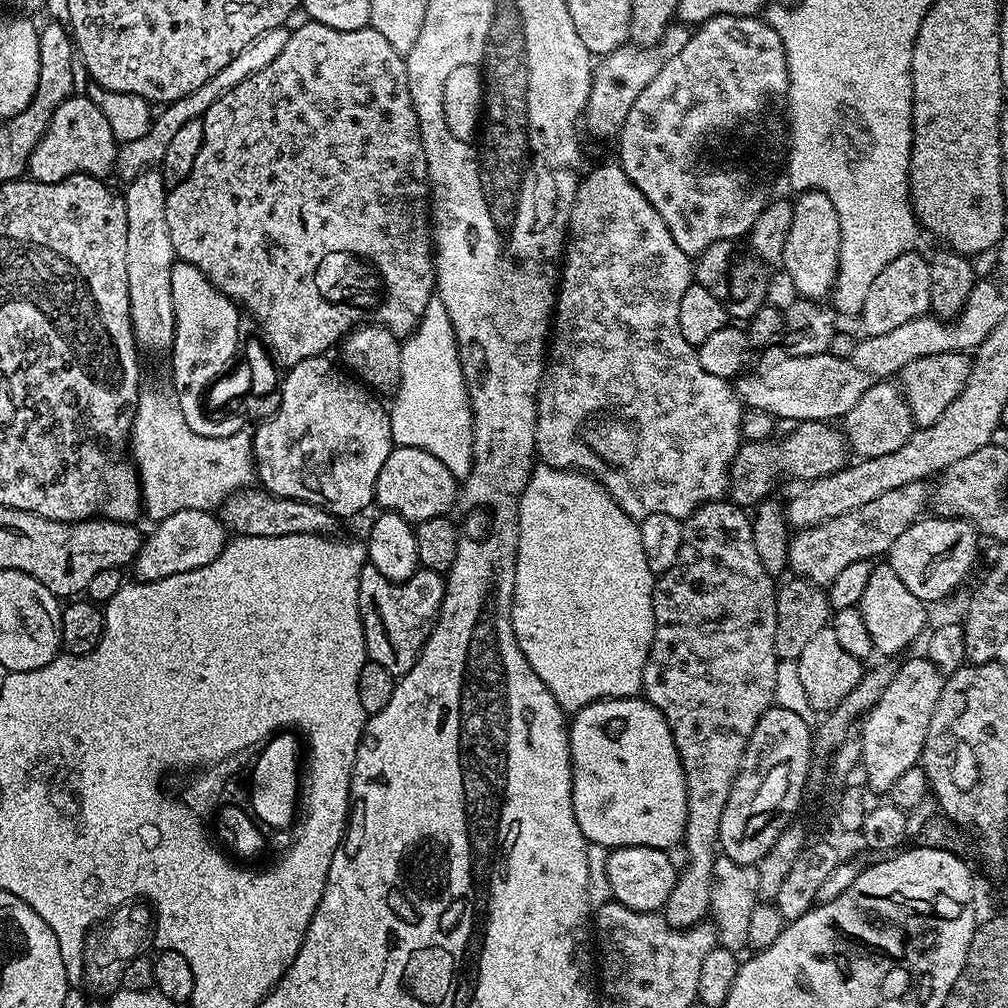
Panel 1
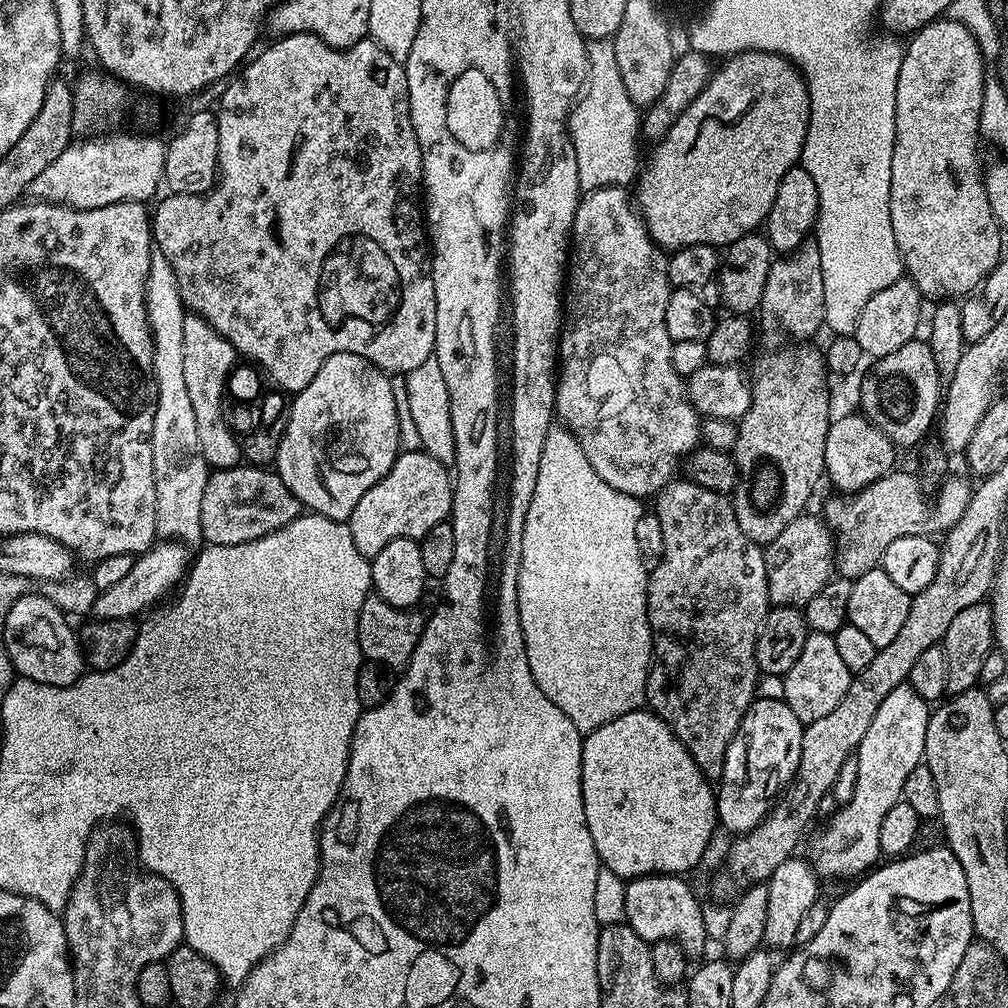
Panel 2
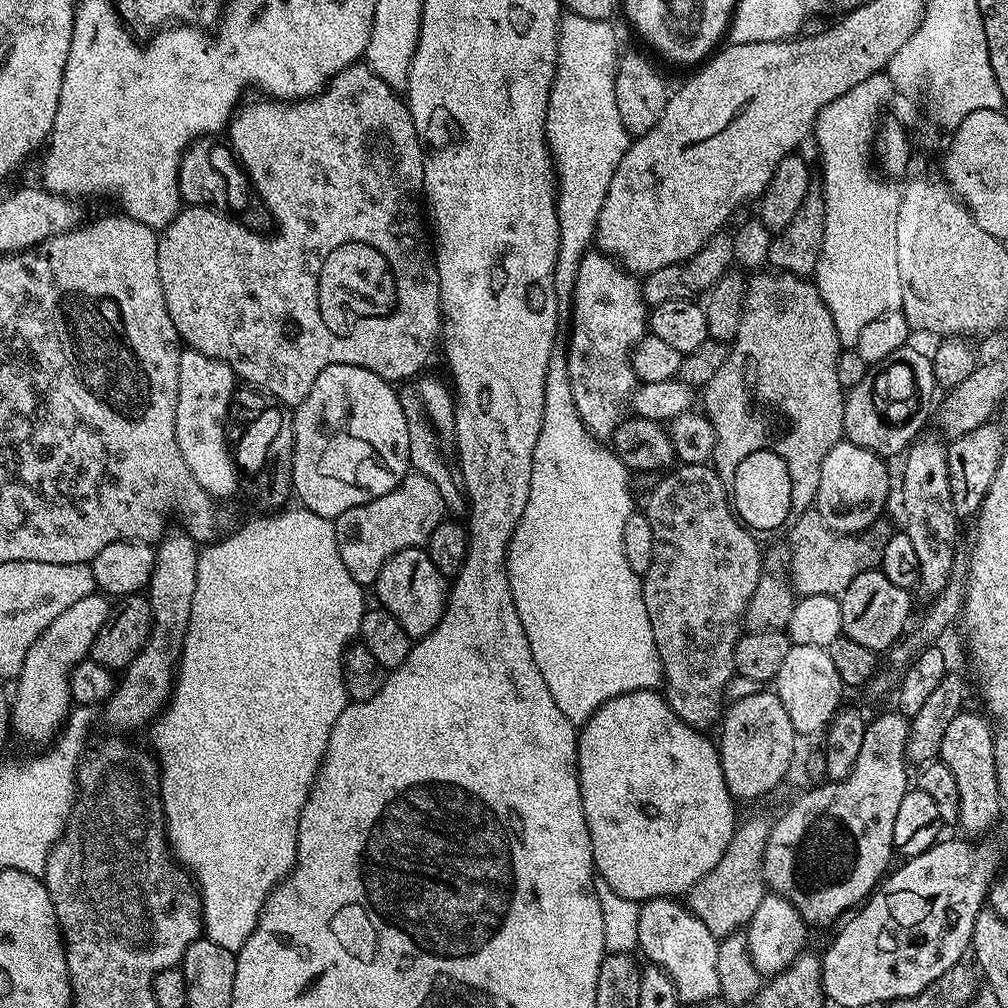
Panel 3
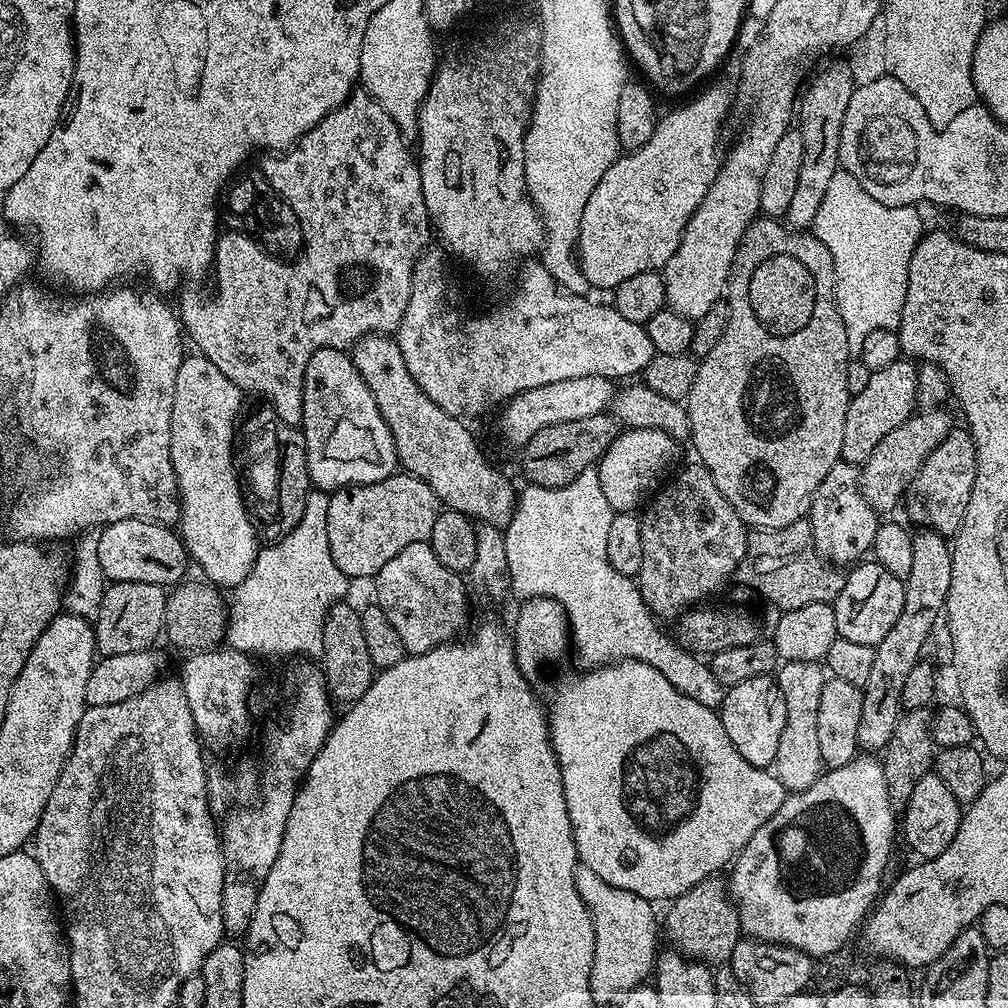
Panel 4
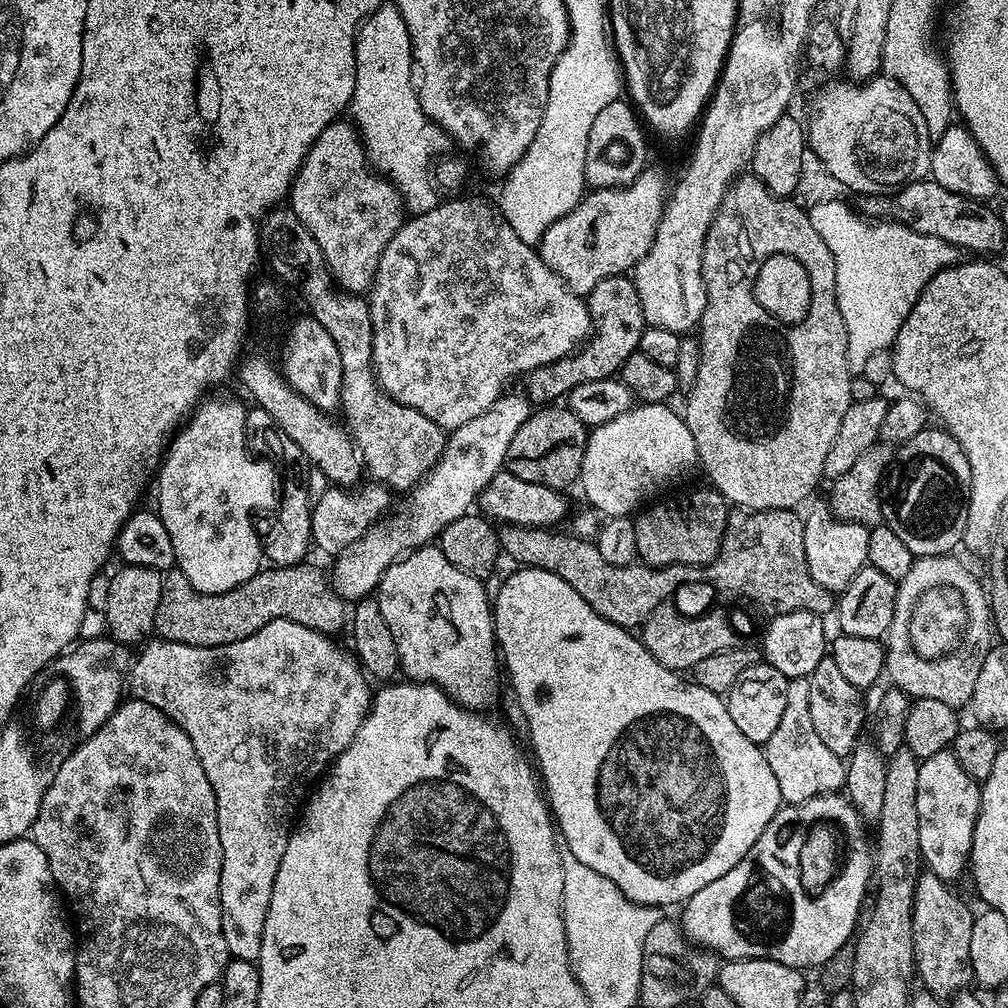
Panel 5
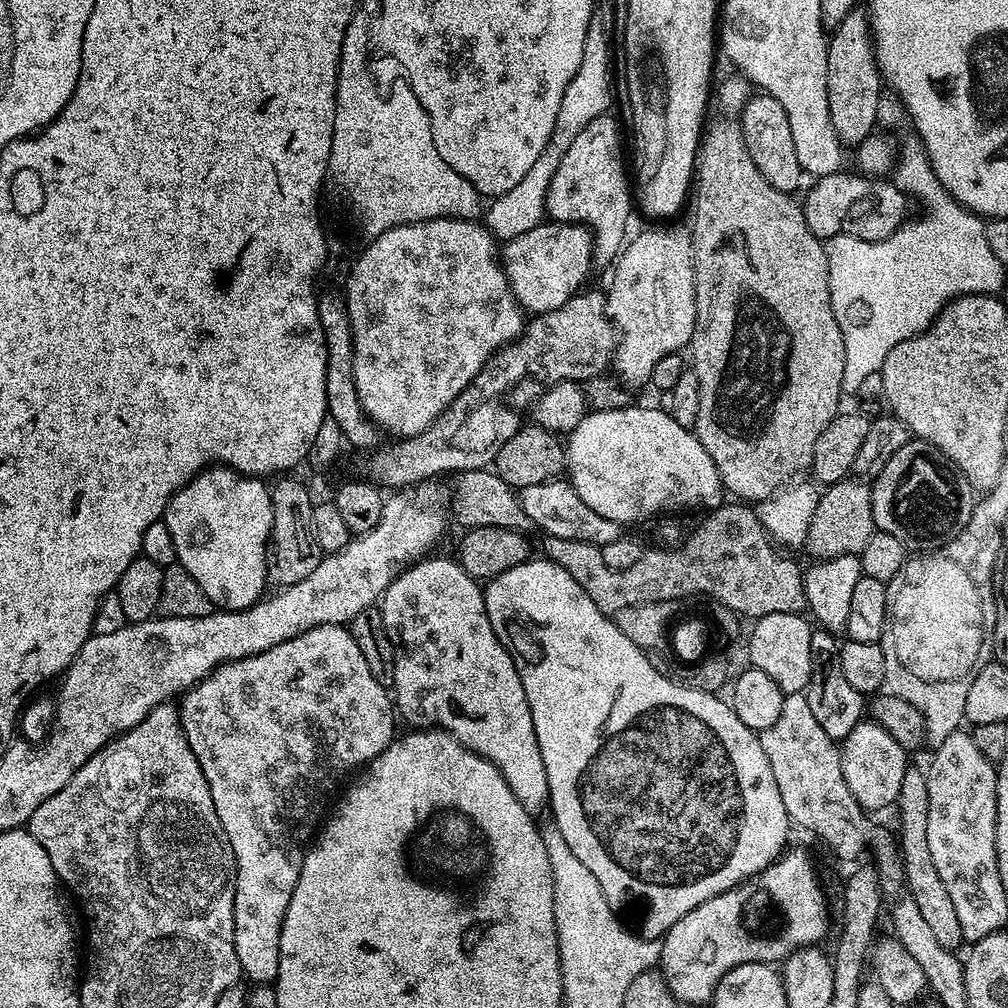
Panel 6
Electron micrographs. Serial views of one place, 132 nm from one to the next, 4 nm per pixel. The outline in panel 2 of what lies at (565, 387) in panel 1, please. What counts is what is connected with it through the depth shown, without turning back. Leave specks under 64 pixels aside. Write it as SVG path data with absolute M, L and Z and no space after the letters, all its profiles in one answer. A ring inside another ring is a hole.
M623 187L595 188L593 192L584 192L580 197L580 204L576 207L574 222L572 223L572 235L570 237L570 259L566 265L566 283L562 289L562 327L558 337L558 379L556 382L556 410L555 415L559 423L574 434L578 446L586 454L590 466L614 490L622 494L630 494L637 498L655 497L674 479L681 467L682 458L689 452L696 451L701 443L700 425L702 417L693 408L686 395L685 377L674 370L672 361L672 345L670 330L666 330L666 302L670 302L672 283L668 277L668 256L665 249L659 248L648 233L648 227L639 211L634 207Z

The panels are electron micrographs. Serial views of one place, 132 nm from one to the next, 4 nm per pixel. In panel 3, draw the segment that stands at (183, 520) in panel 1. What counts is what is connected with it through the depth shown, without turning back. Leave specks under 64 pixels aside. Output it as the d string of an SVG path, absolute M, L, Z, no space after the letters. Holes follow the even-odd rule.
M93 594L82 598L66 606L66 610L62 610L62 614L58 614L58 618L54 618L54 622L50 622L50 626L46 626L46 630L32 643L22 662L20 675L14 680L16 696L14 692L10 700L10 728L15 735L17 732L22 739L29 740L32 744L40 744L39 746L47 745L56 739L74 704L70 694L70 674L83 660L89 659L94 638L98 638L98 630L102 630L113 607L113 601L103 594Z

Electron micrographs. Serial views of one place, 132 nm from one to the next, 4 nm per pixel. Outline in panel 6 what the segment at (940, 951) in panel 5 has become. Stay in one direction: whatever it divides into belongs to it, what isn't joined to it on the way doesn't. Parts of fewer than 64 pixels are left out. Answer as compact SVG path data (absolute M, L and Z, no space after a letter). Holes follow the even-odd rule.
M909 766L906 770L906 778L902 778L902 790L898 790L898 798L894 805L895 811L900 811L900 832L898 831L898 847L900 849L900 861L904 864L904 883L908 885L908 892L918 905L918 911L922 918L930 926L934 938L938 938L938 946L959 949L959 944L965 943L962 934L962 925L958 923L958 913L954 910L954 901L950 899L946 885L938 875L934 866L934 858L930 855L930 845L926 839L926 818L930 818L930 794L928 793L928 777L923 771L920 772L916 766Z

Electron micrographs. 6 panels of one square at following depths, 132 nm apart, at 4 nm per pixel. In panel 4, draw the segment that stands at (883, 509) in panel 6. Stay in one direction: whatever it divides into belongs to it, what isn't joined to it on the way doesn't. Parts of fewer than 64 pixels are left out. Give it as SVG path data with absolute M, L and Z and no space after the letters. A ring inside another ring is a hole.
M956 426L922 462L906 493L906 505L914 519L925 529L938 532L945 538L955 537L964 523L966 502L974 490L976 447L967 427Z

